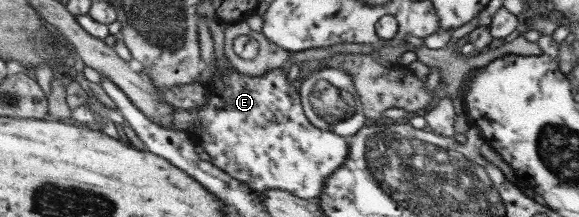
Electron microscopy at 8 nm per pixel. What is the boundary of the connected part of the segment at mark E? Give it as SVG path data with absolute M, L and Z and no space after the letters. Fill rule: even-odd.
M215 60L214 84L206 85L206 103L192 111L178 109L172 115L172 122L178 130L190 134L195 144L204 148L214 166L249 185L253 191L278 189L315 201L322 195L326 179L348 159L348 142L332 130L318 129L308 121L302 110L299 93L295 91L294 85L288 82L287 73L286 69L276 68L258 77L246 77L238 73L232 65L231 71L222 73Z

